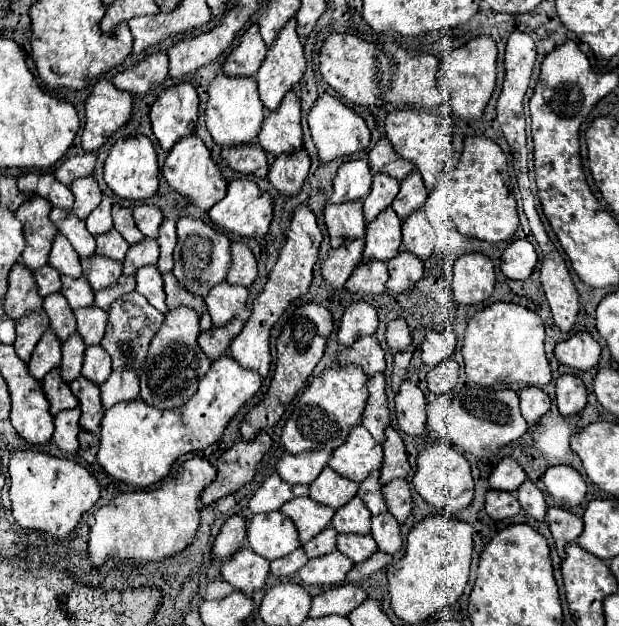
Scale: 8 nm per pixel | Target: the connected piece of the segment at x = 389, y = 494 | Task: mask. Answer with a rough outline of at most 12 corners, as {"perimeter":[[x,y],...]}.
{"perimeter":[[406,480],[382,486],[388,512],[404,524],[412,510]]}

